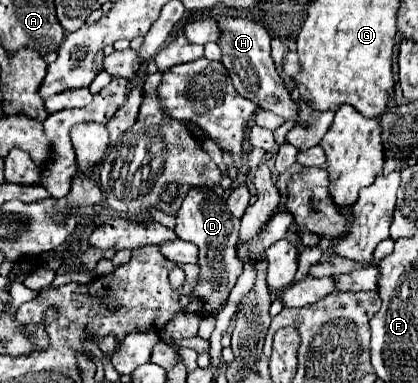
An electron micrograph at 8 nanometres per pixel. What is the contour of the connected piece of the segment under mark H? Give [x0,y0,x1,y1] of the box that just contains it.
[217,17,297,119]

